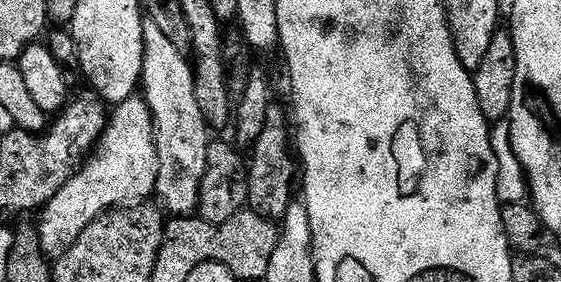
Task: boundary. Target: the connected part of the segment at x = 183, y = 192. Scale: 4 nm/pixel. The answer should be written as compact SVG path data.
M149 18L143 25L143 49L141 87L143 98L153 114L153 132L157 135L157 156L161 165L155 199L170 216L189 217L196 212L207 173L211 128L195 97L192 62L186 52L175 49L175 45L167 41L159 25Z

